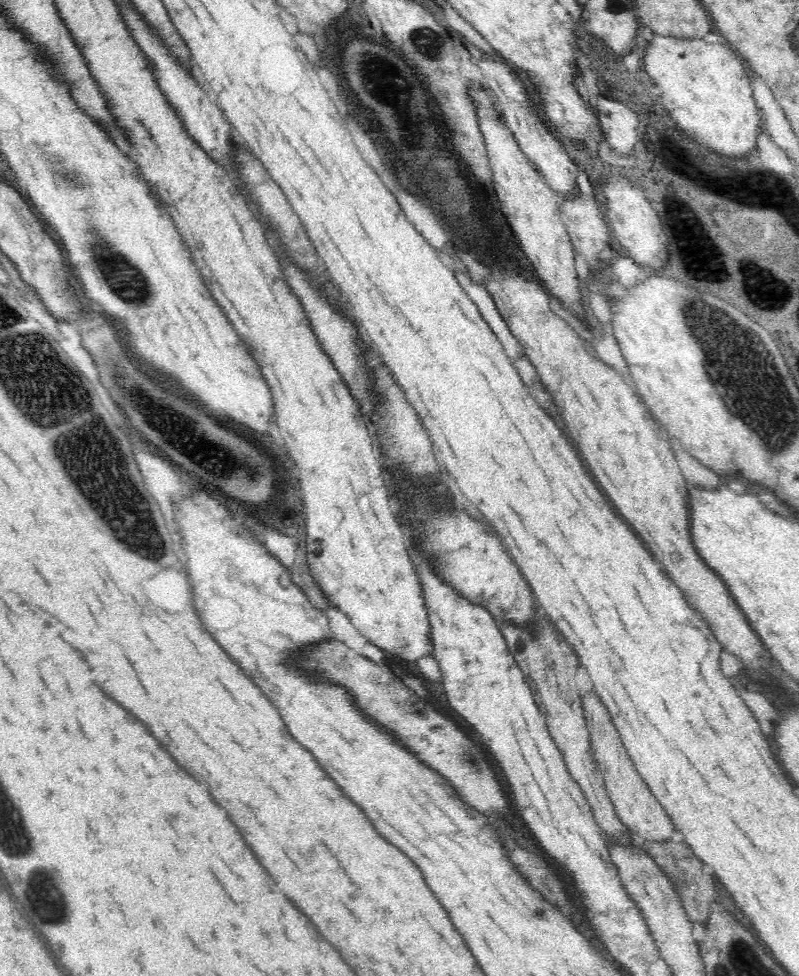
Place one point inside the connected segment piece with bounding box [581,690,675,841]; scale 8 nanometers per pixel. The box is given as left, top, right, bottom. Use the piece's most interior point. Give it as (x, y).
(638, 809)

